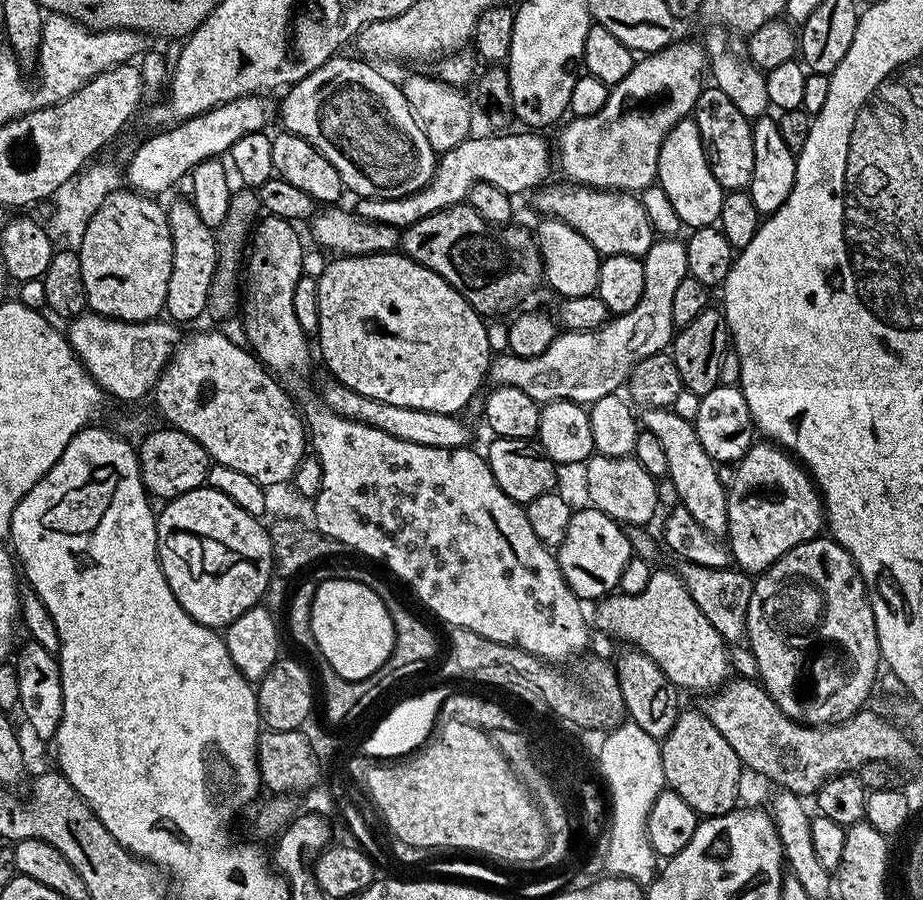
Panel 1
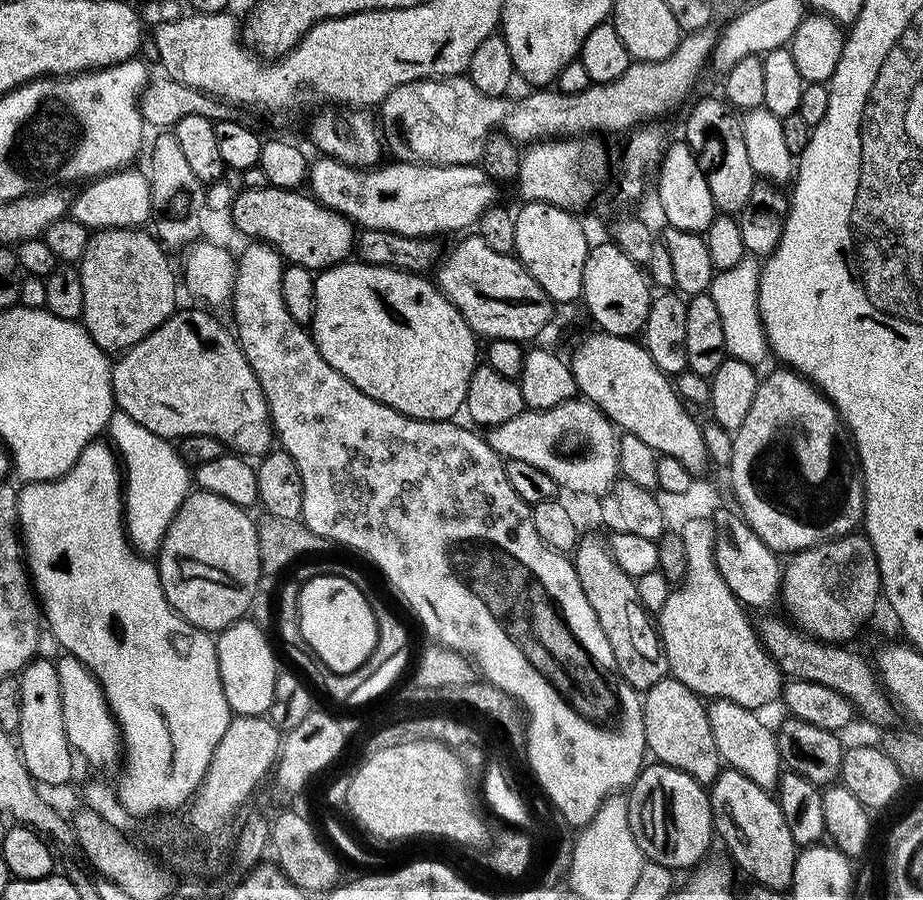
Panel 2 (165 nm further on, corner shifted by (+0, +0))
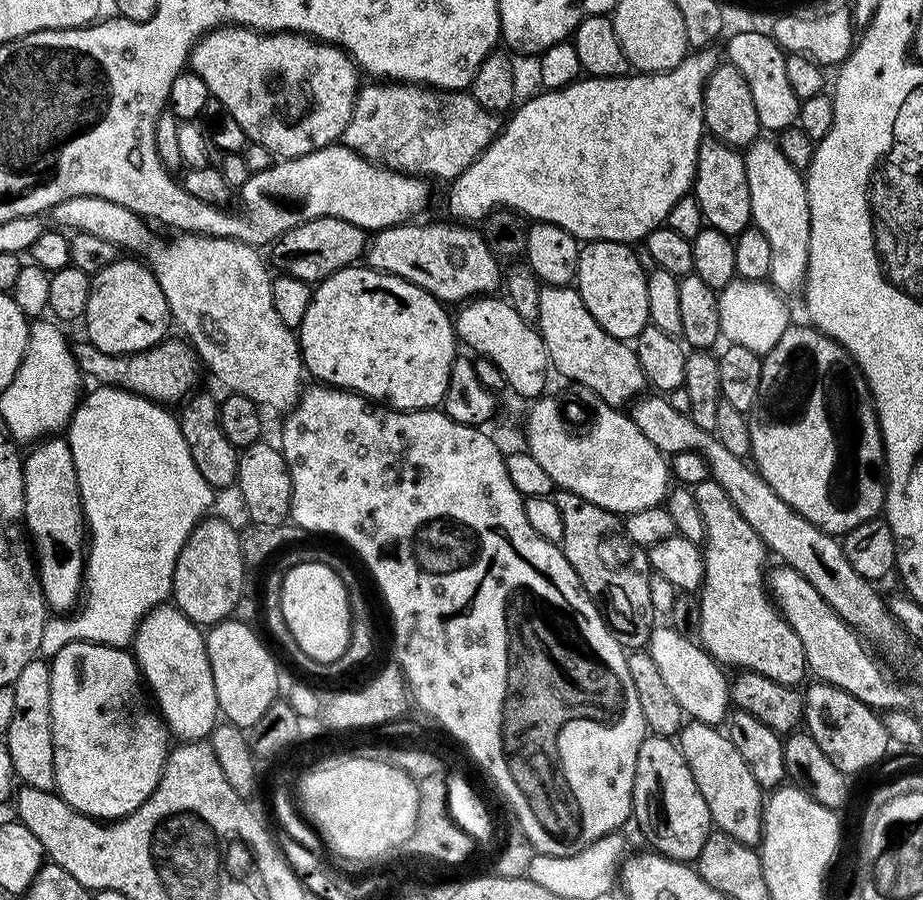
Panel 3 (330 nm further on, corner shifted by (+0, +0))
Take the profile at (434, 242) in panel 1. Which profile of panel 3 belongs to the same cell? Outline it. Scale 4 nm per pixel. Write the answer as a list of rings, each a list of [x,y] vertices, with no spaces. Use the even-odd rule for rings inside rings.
[[[323,216],[303,220],[272,241],[270,264],[285,276],[293,276],[315,286],[327,276],[333,276],[338,270],[353,267],[359,261],[356,259],[359,256],[361,259],[365,255],[369,239],[369,233],[365,229],[354,226],[352,222],[346,222],[342,218]]]

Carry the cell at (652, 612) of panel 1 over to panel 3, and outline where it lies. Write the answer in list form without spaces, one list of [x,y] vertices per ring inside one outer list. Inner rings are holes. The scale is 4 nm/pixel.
[[[709,479],[694,485],[698,510],[702,510],[702,520],[706,533],[706,543],[703,545],[704,564],[709,573],[720,572],[725,568],[728,577],[720,576],[717,580],[705,579],[702,591],[699,593],[701,618],[703,620],[702,644],[712,657],[721,665],[733,664],[733,669],[746,672],[757,672],[779,684],[799,685],[799,680],[806,676],[808,663],[802,650],[802,641],[798,634],[786,622],[783,612],[774,603],[766,587],[766,568],[764,559],[769,559],[770,553],[765,548],[762,538],[754,534],[754,526],[738,514],[734,502],[730,502],[728,492],[718,486],[718,482]]]

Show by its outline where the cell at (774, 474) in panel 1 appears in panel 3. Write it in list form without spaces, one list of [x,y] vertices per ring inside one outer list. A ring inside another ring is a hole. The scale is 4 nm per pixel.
[[[801,322],[801,324],[793,323],[788,327],[782,334],[782,338],[778,340],[778,344],[764,354],[762,359],[764,365],[762,366],[762,382],[758,390],[758,398],[751,412],[747,413],[750,446],[752,447],[750,460],[756,471],[770,486],[770,490],[774,490],[774,494],[778,494],[778,498],[782,498],[782,502],[786,502],[786,506],[798,510],[798,514],[802,514],[802,518],[814,522],[814,526],[818,526],[822,531],[829,532],[830,535],[837,538],[843,538],[850,530],[862,526],[862,522],[877,519],[881,515],[886,495],[884,439],[880,433],[876,408],[872,405],[872,391],[868,388],[868,383],[864,381],[860,367],[852,360],[851,354],[834,338],[830,338],[824,332],[819,332],[817,328],[813,328],[807,322]]]

